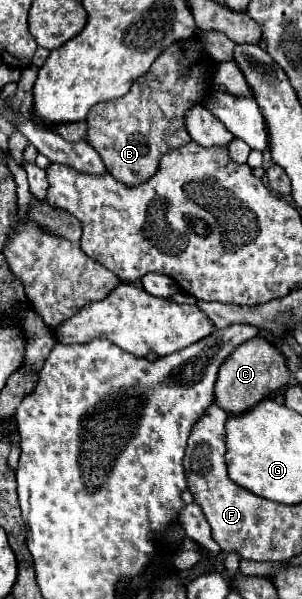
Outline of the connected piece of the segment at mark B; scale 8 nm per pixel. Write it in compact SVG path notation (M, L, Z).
M199 37L177 41L175 45L167 47L159 59L155 59L151 69L133 83L131 91L125 97L119 97L115 101L103 101L91 109L91 113L87 115L85 141L99 153L107 171L117 181L125 185L139 185L147 181L157 171L159 161L165 153L181 145L187 145L191 141L191 135L187 133L187 127L185 127L185 113L193 105L201 105L207 99L207 93L213 91L213 85L209 83L211 83L215 65L217 63L205 53Z

